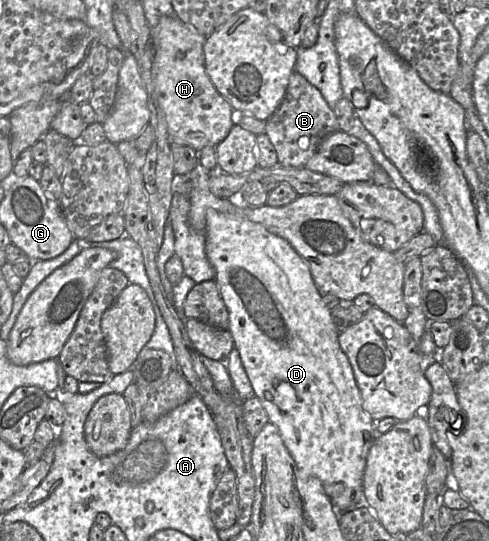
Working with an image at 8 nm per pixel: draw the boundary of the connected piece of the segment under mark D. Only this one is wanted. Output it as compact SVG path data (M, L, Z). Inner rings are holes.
M215 209L206 210L205 251L208 260L216 271L215 281L221 297L229 314L229 327L234 341L234 347L238 350L243 367L250 380L255 396L260 400L265 409L269 422L272 422L279 430L279 434L297 469L301 475L318 478L330 498L332 506L341 514L355 509L363 502L363 476L367 462L367 455L373 441L377 436L376 423L362 408L362 398L354 379L351 364L341 350L338 341L338 331L331 317L331 310L322 300L322 295L317 290L313 281L309 266L291 244L284 238L269 232L259 223L250 221L241 215L224 214Z

